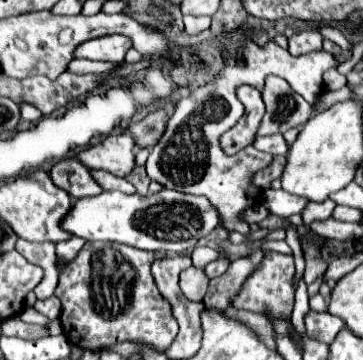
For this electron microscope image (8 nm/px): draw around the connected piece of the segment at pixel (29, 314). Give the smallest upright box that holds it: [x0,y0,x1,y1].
[20,305,50,325]

